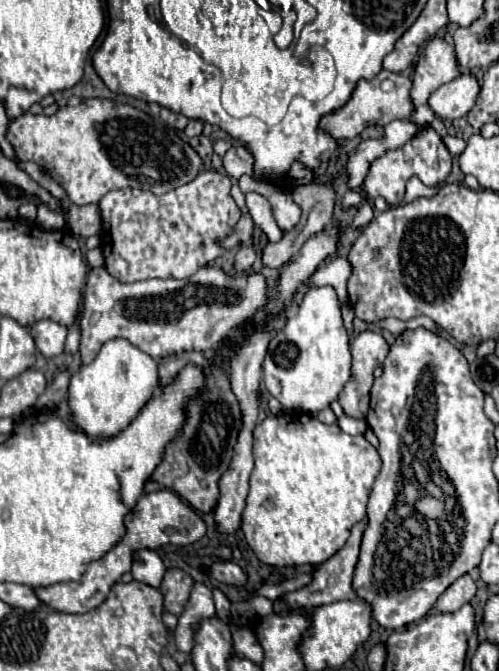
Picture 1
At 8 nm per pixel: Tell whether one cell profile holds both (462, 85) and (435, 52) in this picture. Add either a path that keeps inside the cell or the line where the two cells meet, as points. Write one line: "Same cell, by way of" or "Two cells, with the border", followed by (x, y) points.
Two cells, with the border (431, 113), (428, 101), (432, 93), (438, 87), (444, 85), (444, 83), (449, 83), (452, 79), (458, 77), (462, 71)

